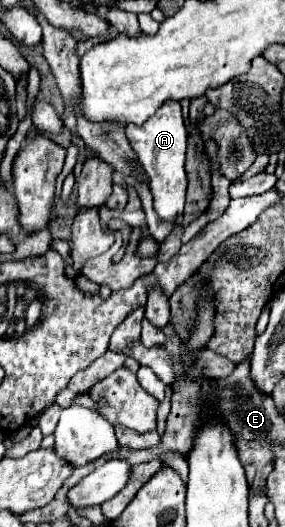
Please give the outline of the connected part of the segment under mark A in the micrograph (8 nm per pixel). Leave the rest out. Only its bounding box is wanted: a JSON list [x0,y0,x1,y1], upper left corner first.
[126,102,188,222]

